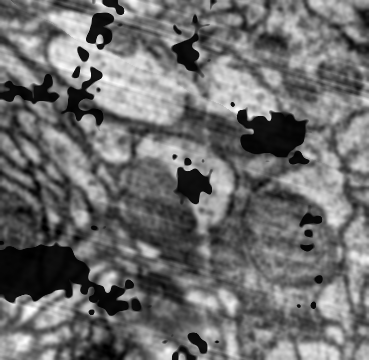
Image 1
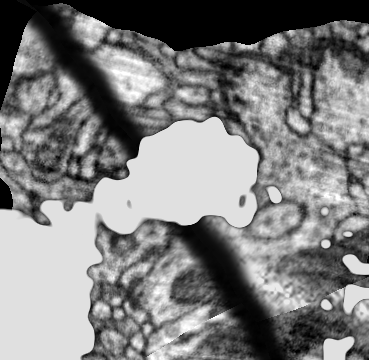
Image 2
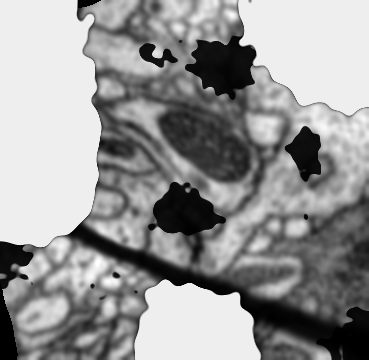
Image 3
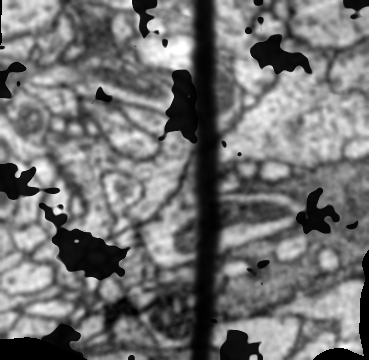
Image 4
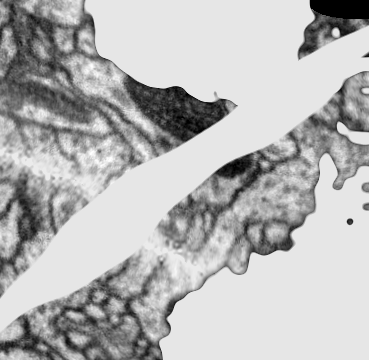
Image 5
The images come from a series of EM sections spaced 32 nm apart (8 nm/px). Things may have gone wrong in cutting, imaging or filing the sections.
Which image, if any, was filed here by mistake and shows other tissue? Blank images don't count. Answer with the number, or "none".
1

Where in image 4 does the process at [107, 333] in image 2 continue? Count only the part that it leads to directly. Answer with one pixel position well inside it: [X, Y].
[111, 291]

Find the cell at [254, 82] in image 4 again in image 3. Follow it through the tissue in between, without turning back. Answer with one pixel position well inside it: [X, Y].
[269, 131]

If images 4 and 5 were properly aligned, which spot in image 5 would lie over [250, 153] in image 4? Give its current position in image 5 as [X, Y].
[261, 212]

